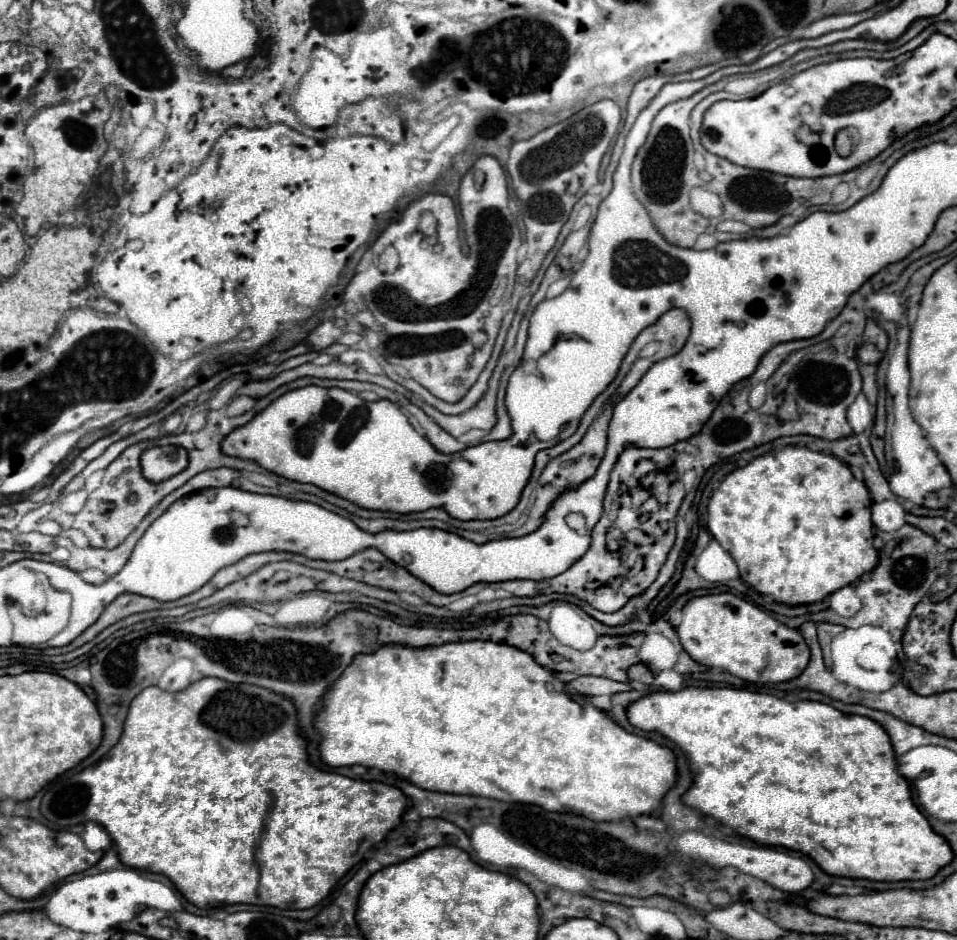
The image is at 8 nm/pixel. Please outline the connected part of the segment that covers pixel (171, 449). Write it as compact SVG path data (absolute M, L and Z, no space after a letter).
M167 445L167 447L147 449L141 457L141 467L143 467L143 475L149 481L157 483L181 473L187 467L187 461L189 457L183 447Z

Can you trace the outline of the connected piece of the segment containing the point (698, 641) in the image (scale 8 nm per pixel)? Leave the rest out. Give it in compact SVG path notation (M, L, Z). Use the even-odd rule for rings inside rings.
M733 593L693 597L683 607L683 621L677 627L683 649L705 667L719 667L751 683L783 683L799 677L811 659L805 637L759 607Z

